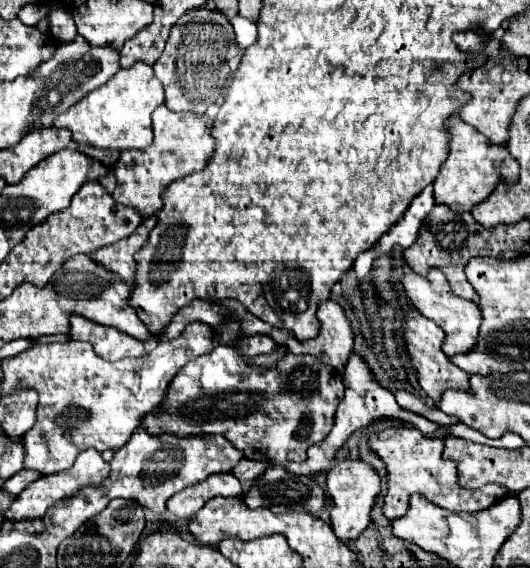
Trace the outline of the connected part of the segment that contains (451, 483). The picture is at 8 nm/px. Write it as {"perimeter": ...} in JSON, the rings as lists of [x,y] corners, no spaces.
{"perimeter":[[[407,426],[385,428],[383,432],[373,434],[369,438],[369,446],[387,464],[389,492],[385,496],[383,512],[391,520],[401,518],[401,514],[405,514],[405,510],[409,510],[409,496],[415,492],[423,494],[427,500],[431,500],[431,502],[435,502],[451,512],[481,512],[481,510],[495,506],[499,500],[503,500],[507,496],[505,486],[487,484],[487,486],[477,488],[477,490],[465,490],[463,486],[459,486],[457,462],[443,458],[445,440],[425,436],[417,428],[407,428]]]}

